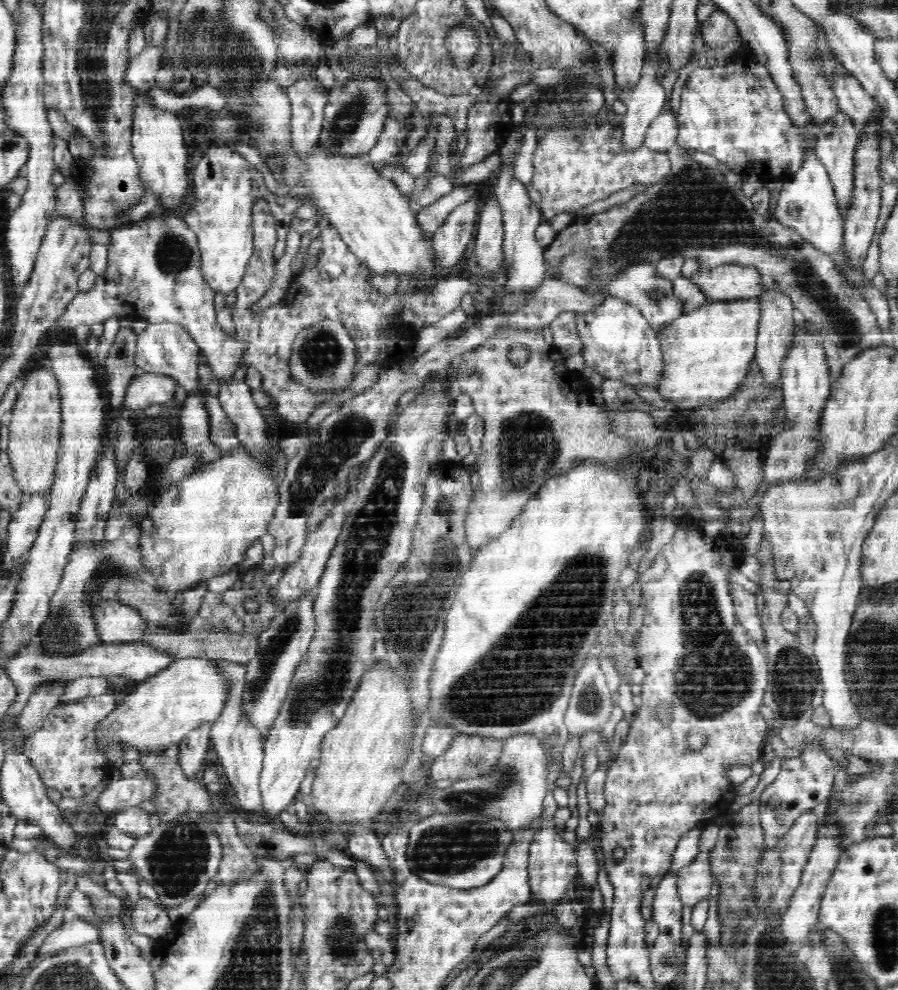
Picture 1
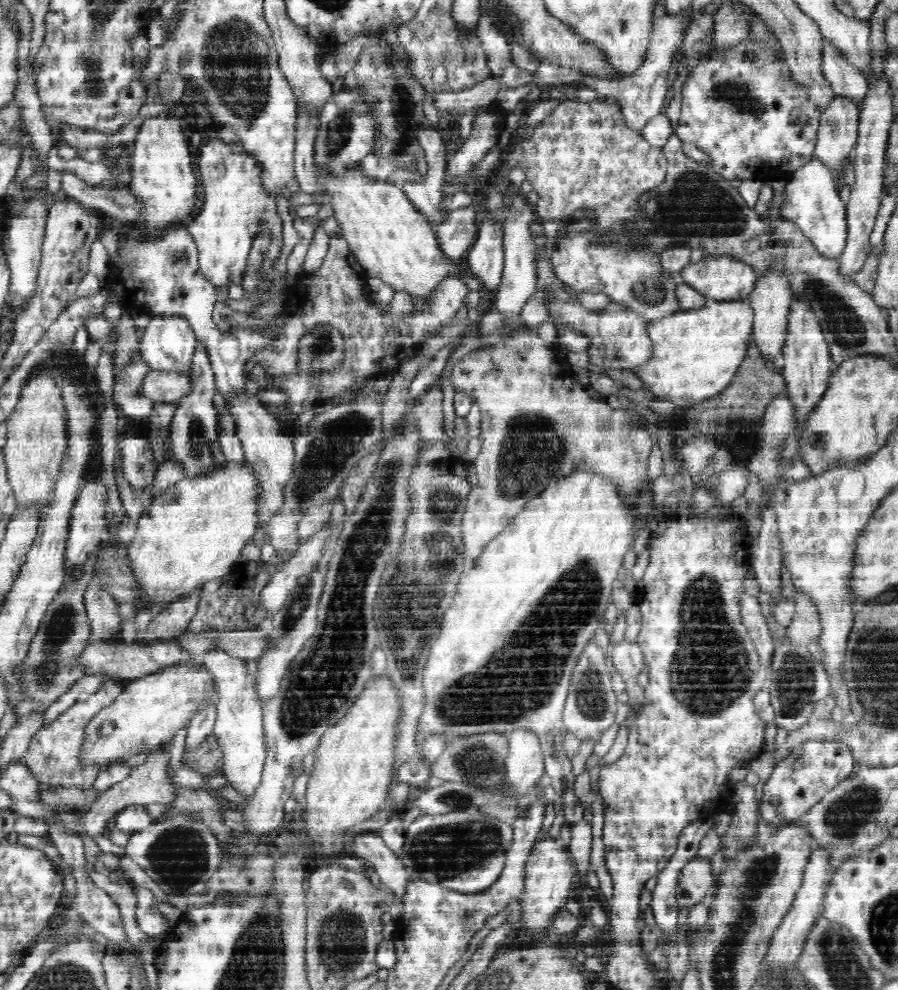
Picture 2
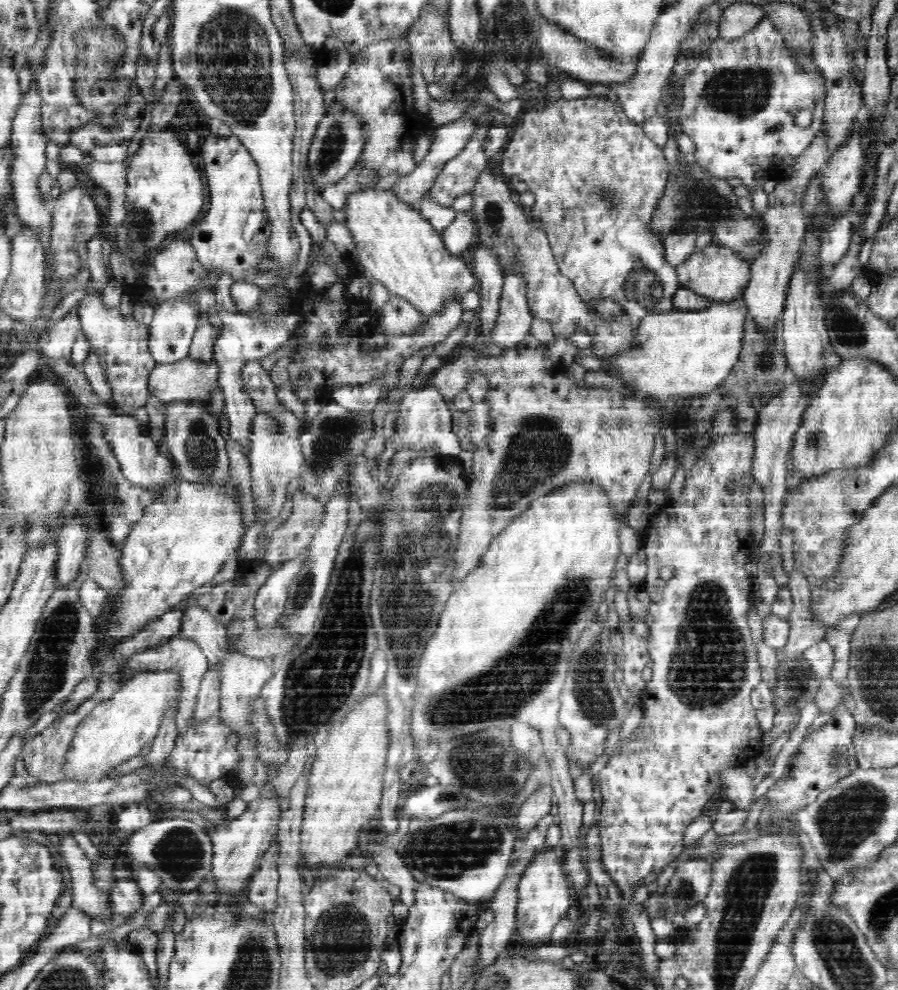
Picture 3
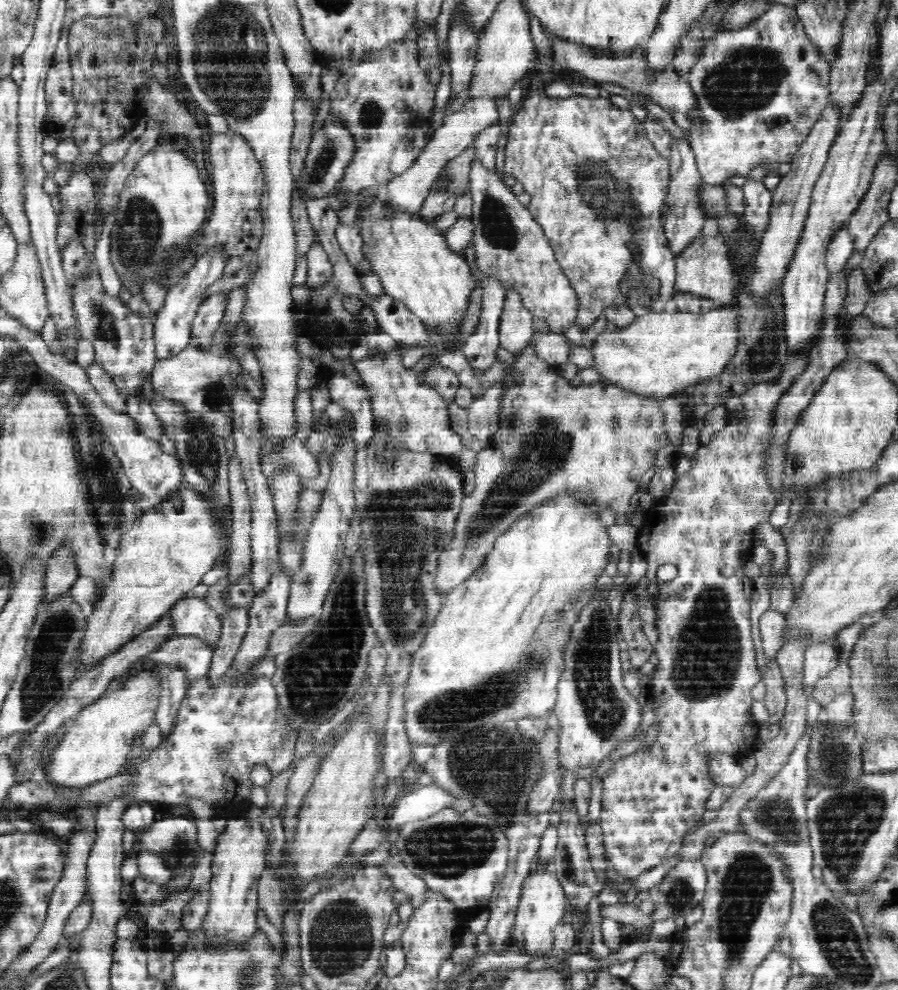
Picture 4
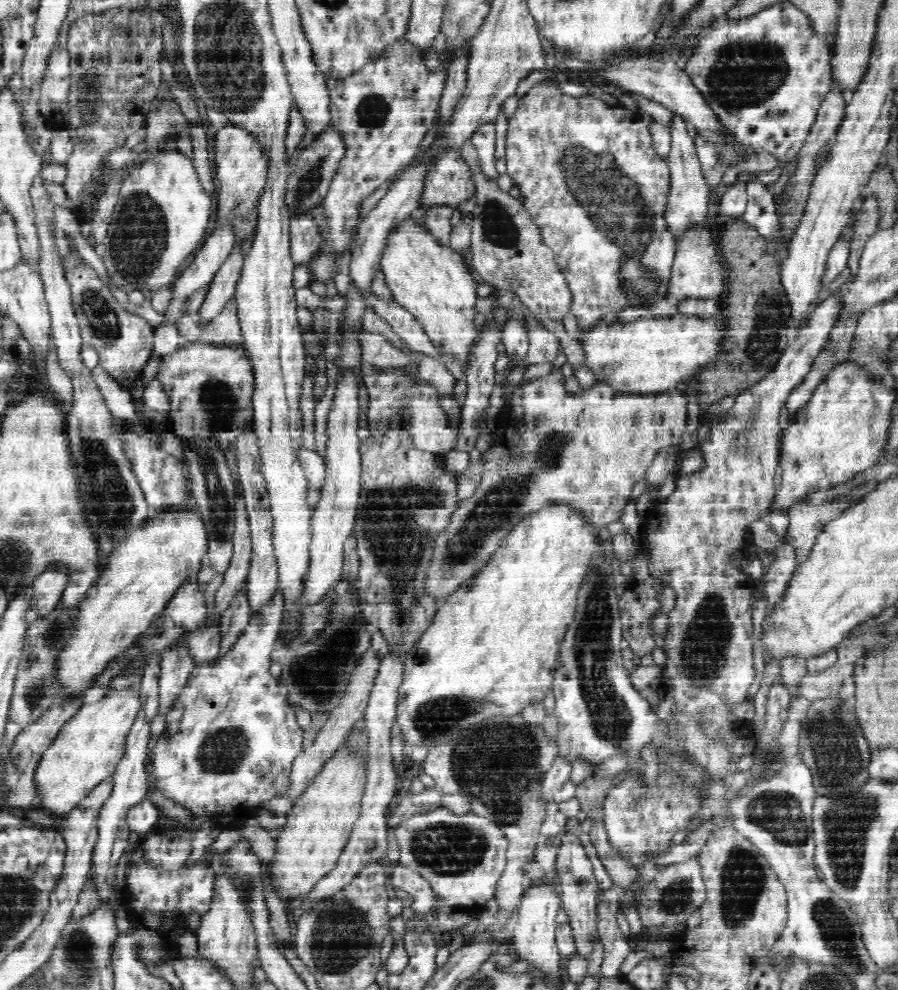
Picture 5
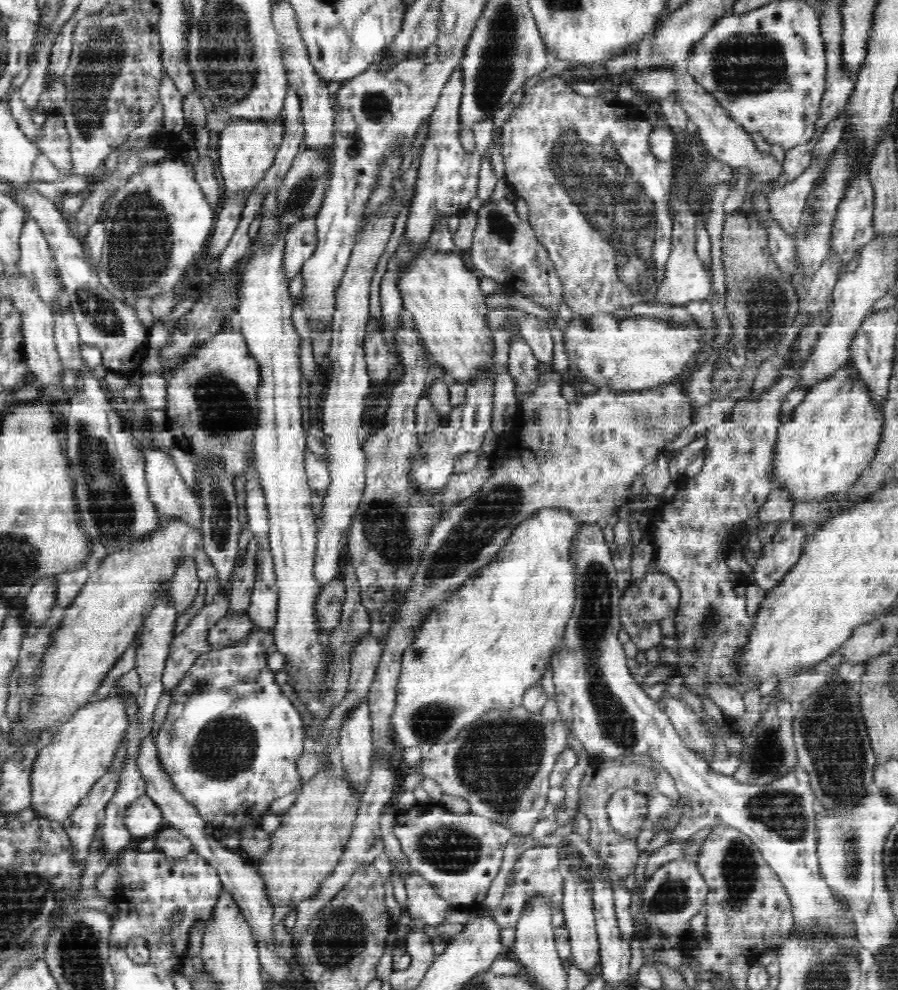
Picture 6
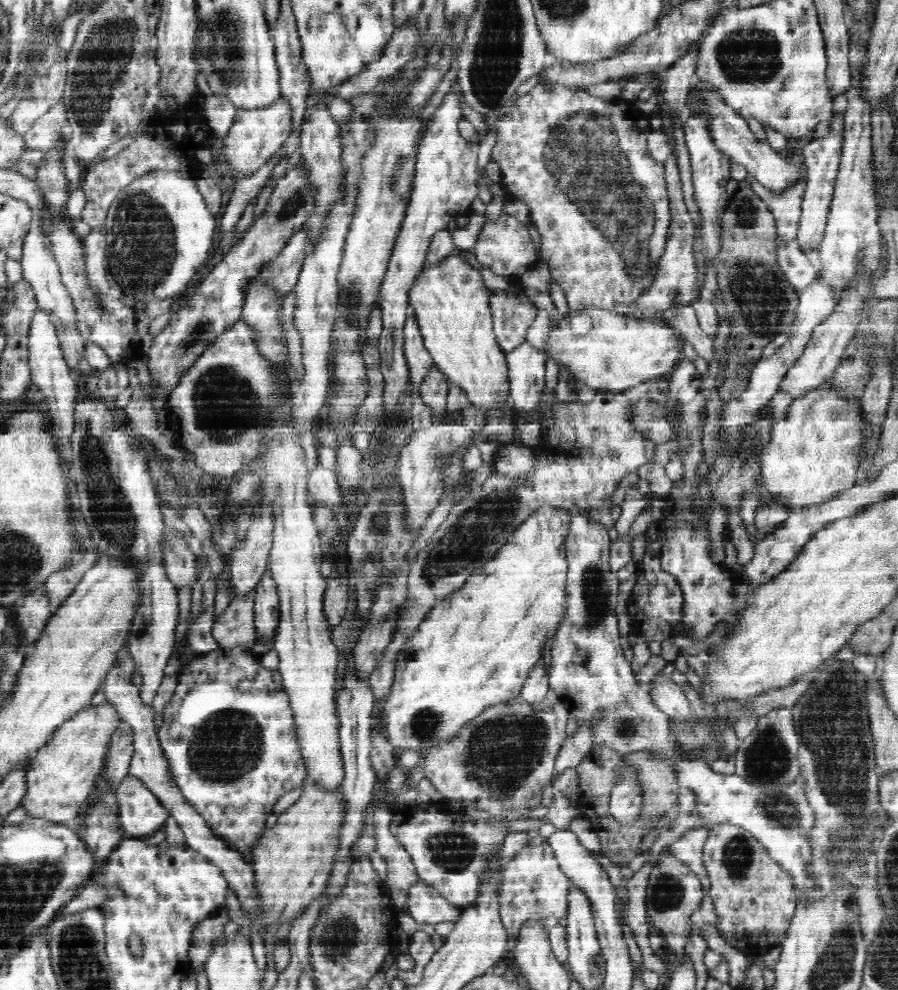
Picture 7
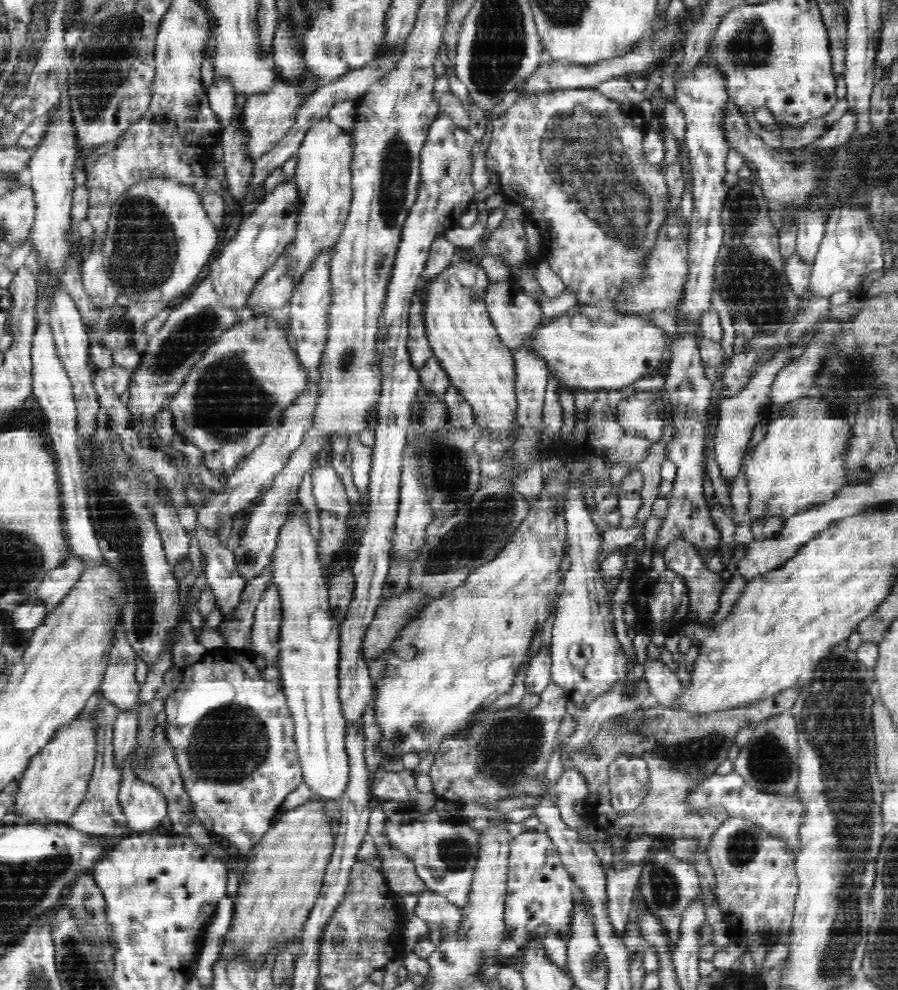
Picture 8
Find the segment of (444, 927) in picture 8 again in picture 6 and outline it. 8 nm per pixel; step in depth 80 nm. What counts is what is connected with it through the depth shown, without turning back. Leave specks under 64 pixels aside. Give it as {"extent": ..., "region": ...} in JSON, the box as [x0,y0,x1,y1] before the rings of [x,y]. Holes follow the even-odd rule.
{"extent":[404,873,456,928],"region":[[[412,873],[404,884],[407,892],[407,910],[412,919],[422,920],[429,928],[441,924],[456,907],[444,900],[424,877]]]}

